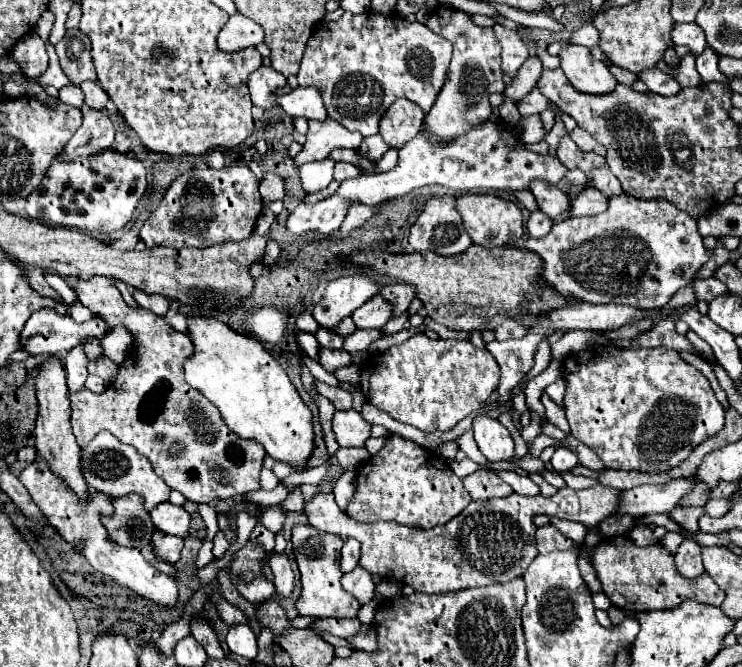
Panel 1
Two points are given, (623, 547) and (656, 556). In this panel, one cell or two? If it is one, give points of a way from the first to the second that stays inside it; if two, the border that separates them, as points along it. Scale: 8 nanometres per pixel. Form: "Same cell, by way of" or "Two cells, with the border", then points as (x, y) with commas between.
Same cell, by way of (639, 552)

